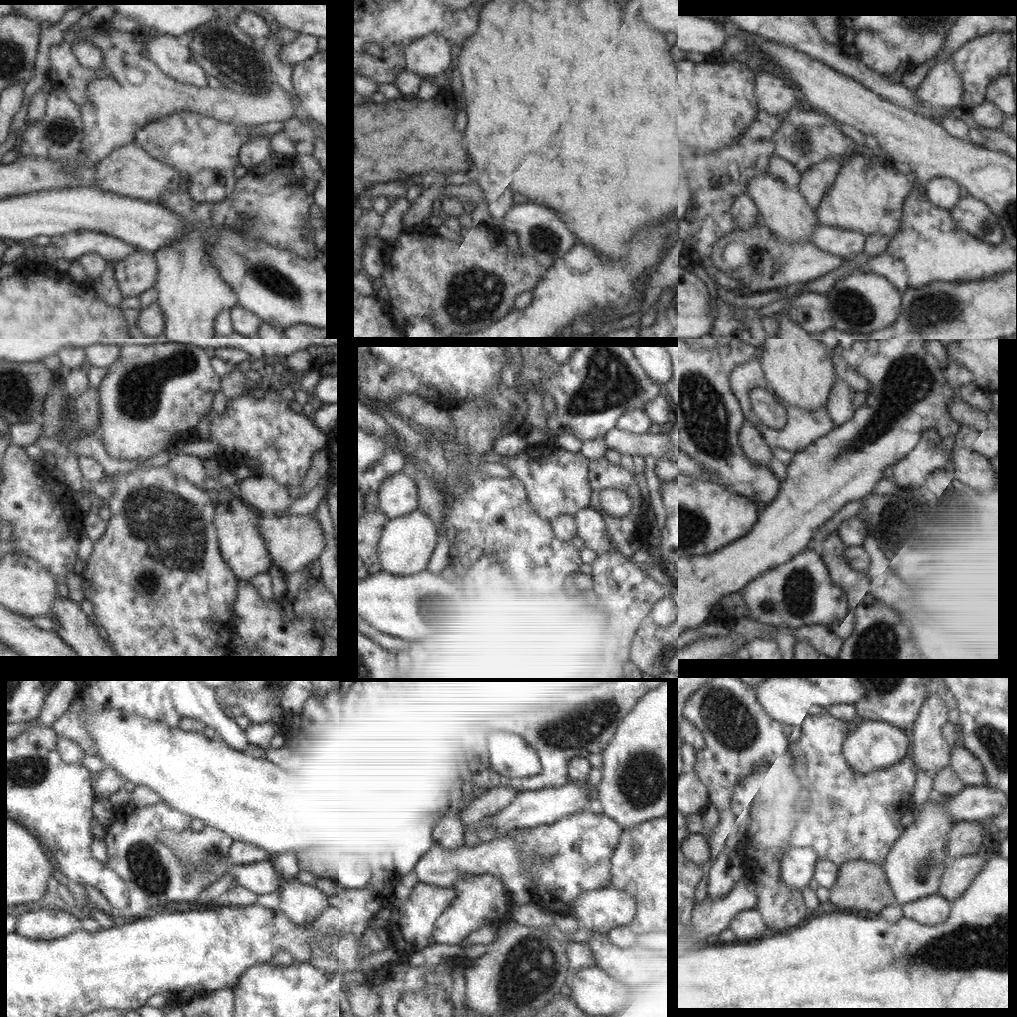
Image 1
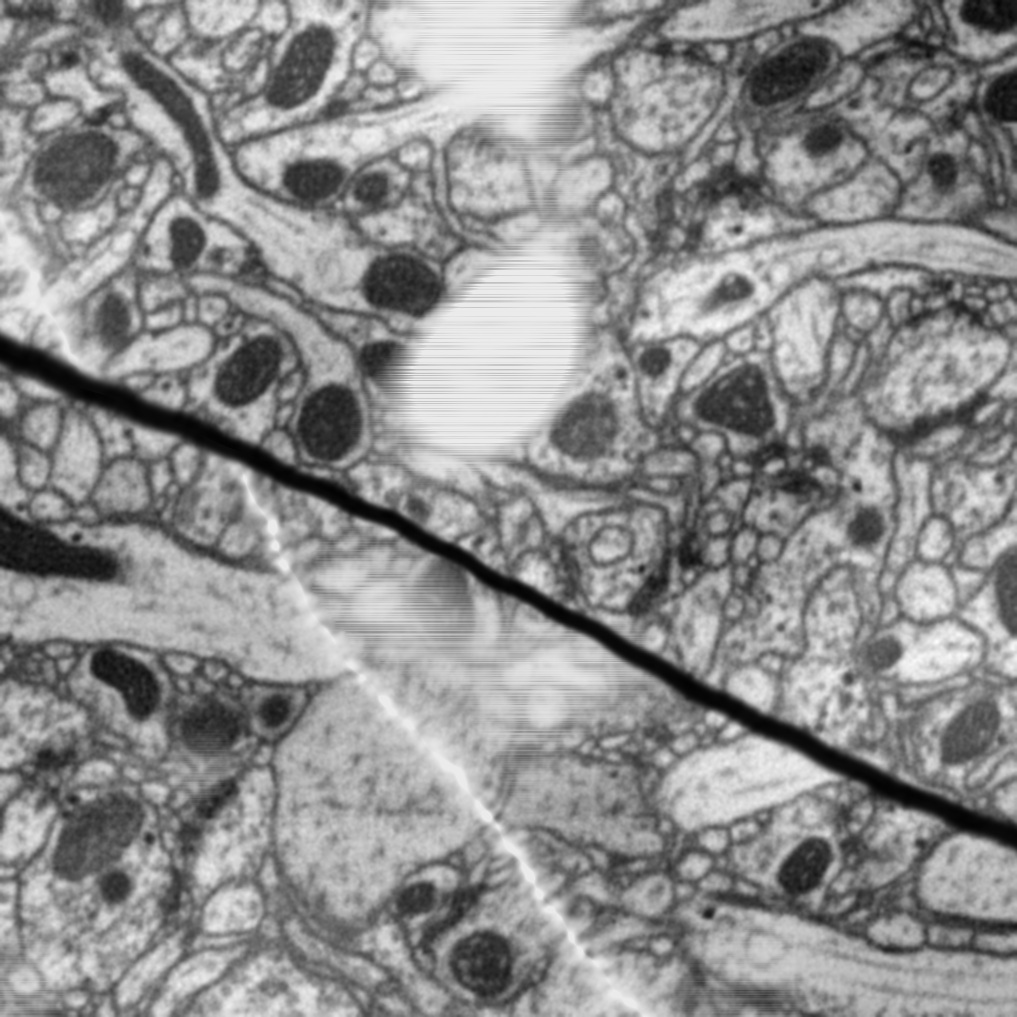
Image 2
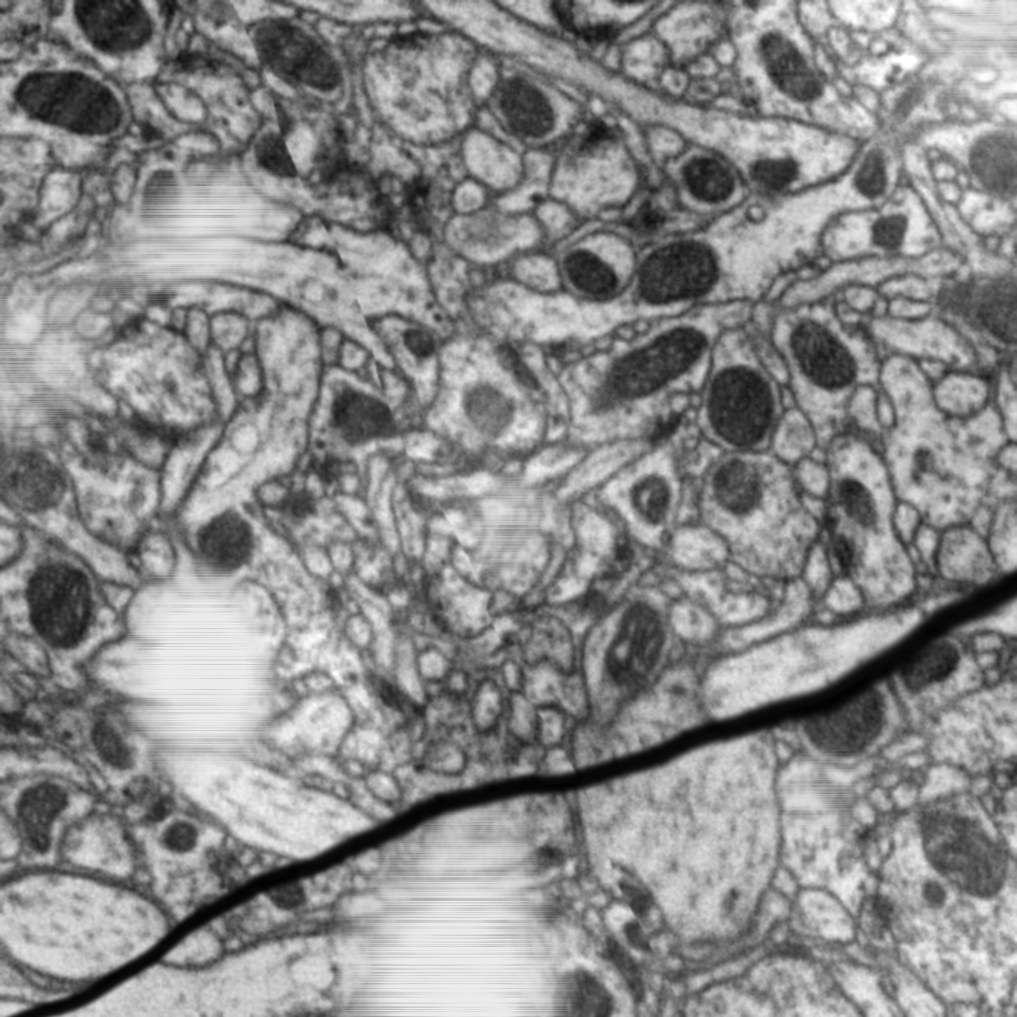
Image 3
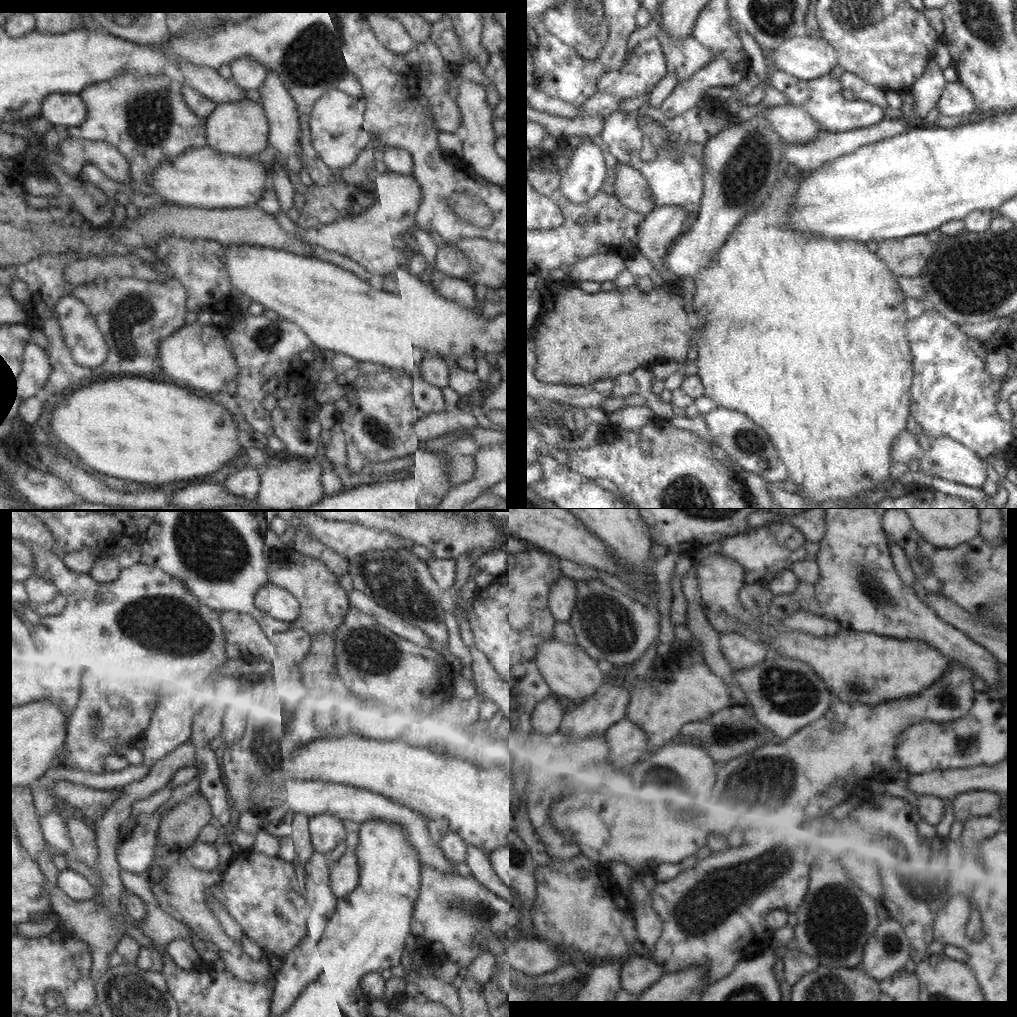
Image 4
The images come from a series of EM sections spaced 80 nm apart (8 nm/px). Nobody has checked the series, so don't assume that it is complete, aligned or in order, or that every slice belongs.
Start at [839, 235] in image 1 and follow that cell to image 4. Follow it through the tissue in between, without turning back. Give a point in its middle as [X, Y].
[626, 741]

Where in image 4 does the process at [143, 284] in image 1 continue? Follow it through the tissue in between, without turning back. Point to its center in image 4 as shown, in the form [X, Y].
[327, 830]

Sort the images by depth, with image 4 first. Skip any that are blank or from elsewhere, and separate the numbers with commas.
4, 3, 2, 1

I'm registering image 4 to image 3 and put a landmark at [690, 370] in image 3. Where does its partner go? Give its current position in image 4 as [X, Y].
[784, 887]

